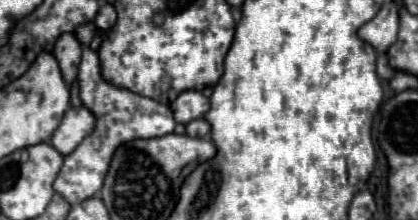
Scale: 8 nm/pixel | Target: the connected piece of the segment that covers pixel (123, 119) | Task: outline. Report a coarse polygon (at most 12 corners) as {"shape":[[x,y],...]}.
{"shape":[[83,44],[79,86],[97,126],[55,178],[71,204],[99,194],[113,150],[173,132],[169,106],[113,86]]}

